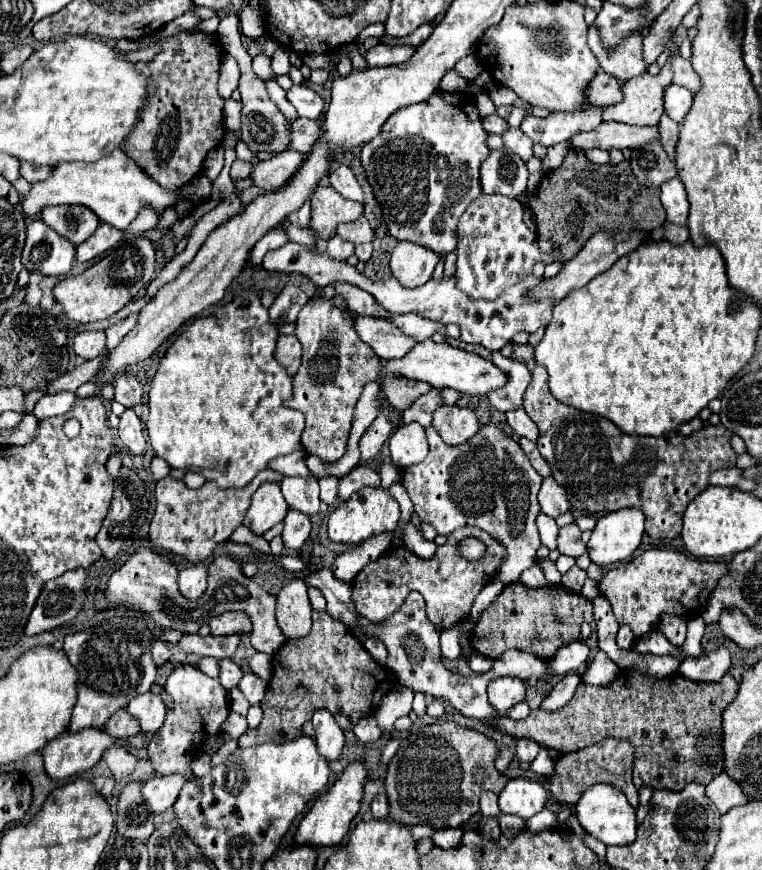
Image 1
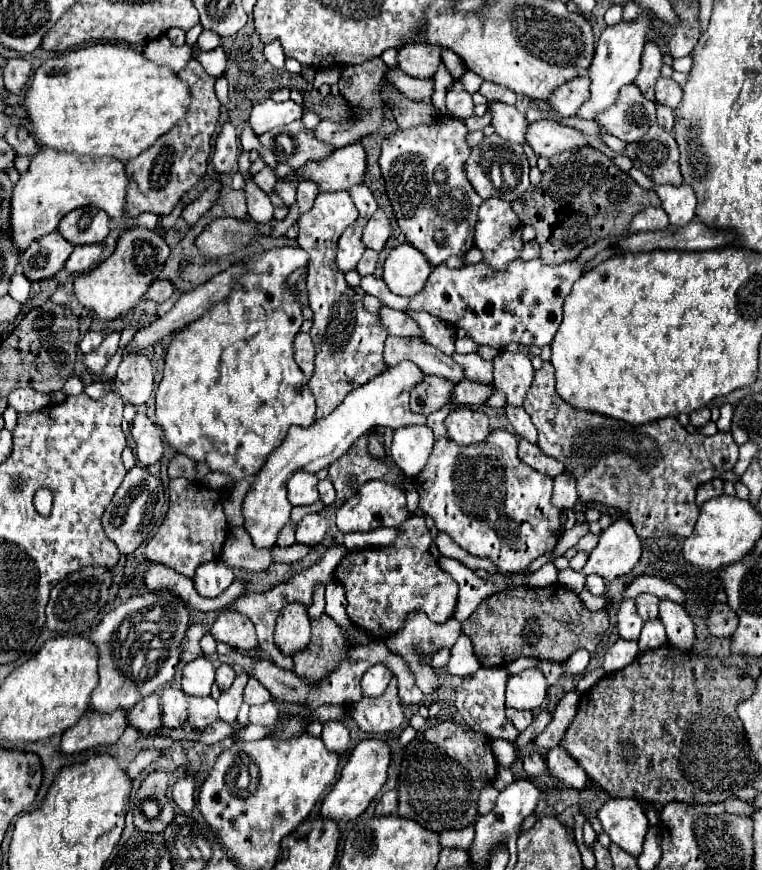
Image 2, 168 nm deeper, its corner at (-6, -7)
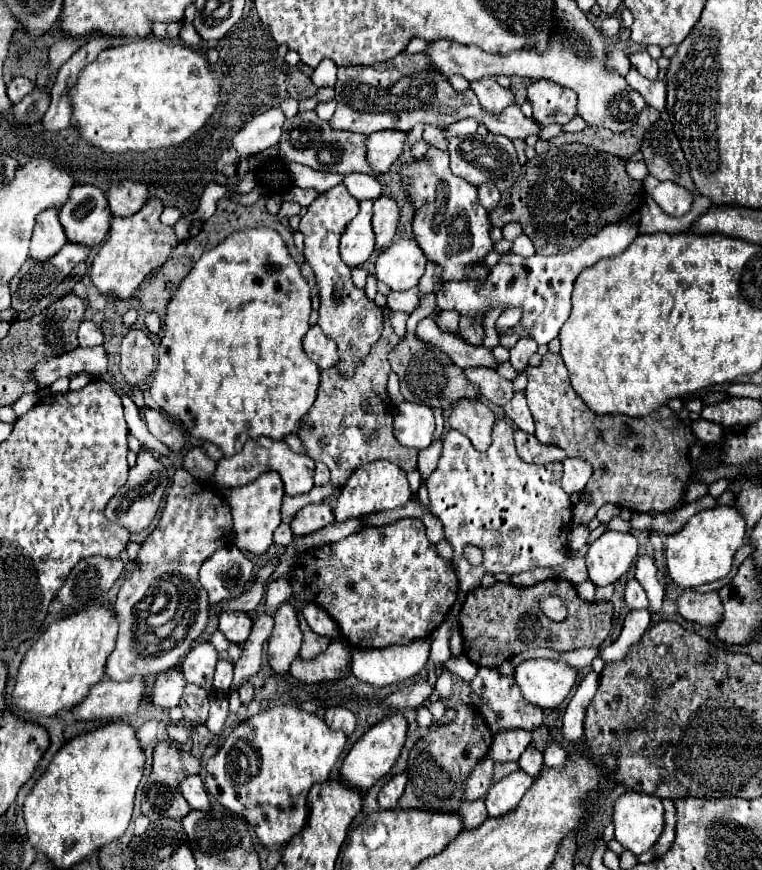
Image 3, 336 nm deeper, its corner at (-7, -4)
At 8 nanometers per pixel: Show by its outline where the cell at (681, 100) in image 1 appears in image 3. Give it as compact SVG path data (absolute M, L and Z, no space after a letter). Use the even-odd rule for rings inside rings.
M638 51L630 57L630 63L648 79L656 81L658 79L658 63L646 53L646 51Z

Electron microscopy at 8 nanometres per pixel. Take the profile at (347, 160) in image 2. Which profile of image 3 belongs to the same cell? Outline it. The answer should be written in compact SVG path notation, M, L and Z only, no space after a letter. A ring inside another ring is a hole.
M376 131L366 137L366 157L378 175L386 173L390 165L398 159L404 141L406 141L404 131Z

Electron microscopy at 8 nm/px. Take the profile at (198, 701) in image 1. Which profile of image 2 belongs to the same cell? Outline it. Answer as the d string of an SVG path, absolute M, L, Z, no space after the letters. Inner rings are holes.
M199 656L197 660L185 664L181 686L189 696L209 696L211 686L215 682L215 666L209 658Z

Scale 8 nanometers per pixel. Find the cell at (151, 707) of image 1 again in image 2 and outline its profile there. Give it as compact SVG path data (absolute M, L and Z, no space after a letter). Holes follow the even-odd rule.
M163 688L159 692L161 704L163 704L163 724L167 728L179 728L189 718L189 706L187 696L183 690L175 688Z

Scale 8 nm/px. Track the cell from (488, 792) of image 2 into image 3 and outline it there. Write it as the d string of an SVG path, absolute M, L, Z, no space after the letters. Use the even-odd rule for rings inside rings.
M486 757L480 765L476 765L476 769L472 771L472 775L466 781L466 799L468 801L478 801L488 795L488 791L494 785L492 769L494 769L494 761L490 757Z

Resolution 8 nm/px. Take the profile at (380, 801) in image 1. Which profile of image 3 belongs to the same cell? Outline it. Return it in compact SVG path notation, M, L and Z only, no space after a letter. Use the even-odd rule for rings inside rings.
M404 773L394 775L378 793L380 809L396 809L398 807L398 799L404 793L404 787L406 787L406 775Z

